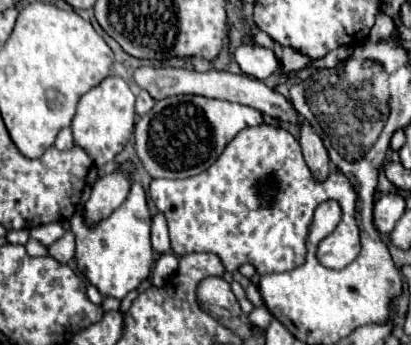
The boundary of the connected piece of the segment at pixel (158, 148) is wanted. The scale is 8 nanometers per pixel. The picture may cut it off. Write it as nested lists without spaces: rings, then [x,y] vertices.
[[[195,95],[167,97],[157,101],[153,109],[135,125],[135,149],[145,171],[151,177],[187,179],[209,169],[223,153],[225,145],[245,127],[263,123],[263,115],[231,101],[207,99]]]

